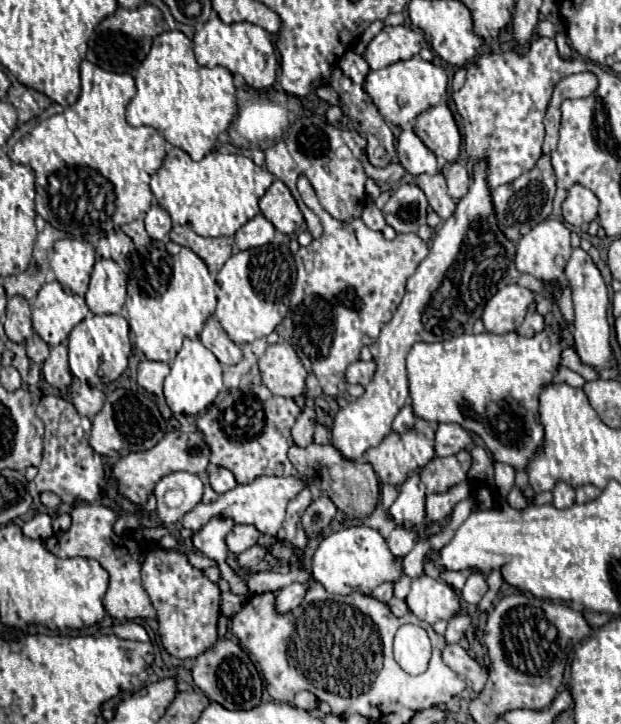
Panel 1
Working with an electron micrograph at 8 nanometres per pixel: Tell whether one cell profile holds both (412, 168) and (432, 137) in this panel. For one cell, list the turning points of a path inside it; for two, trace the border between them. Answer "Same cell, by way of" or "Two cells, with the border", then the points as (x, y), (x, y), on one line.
Two cells, with the border (413, 126), (422, 143), (433, 152), (441, 165)

